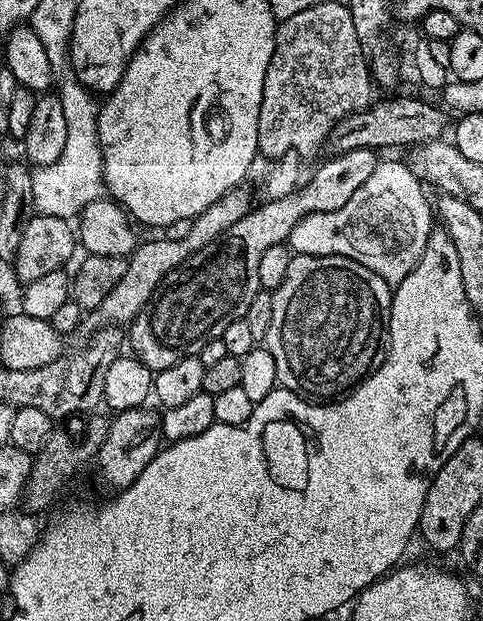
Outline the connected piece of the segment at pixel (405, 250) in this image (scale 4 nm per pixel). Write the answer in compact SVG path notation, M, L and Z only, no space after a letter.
M381 161L373 169L369 181L333 213L318 220L319 227L300 225L293 228L289 246L296 256L318 257L340 255L349 257L377 277L392 285L405 281L417 265L429 233L433 230L433 203L427 200L424 184L404 162Z

